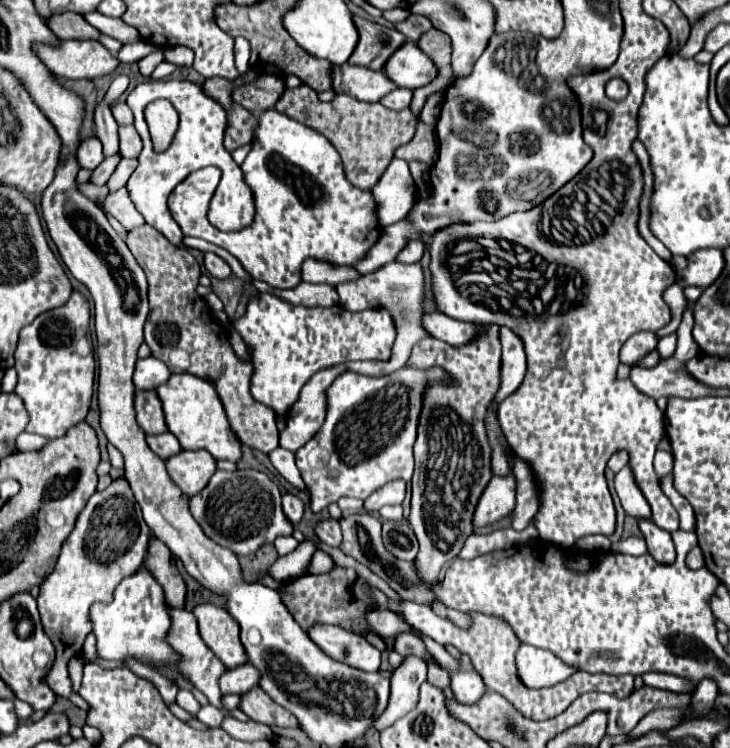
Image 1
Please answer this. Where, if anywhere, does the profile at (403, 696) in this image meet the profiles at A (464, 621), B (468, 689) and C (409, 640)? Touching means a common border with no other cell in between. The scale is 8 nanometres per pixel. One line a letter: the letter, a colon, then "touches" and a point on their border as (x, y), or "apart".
A: apart
B: apart
C: touches (416, 655)

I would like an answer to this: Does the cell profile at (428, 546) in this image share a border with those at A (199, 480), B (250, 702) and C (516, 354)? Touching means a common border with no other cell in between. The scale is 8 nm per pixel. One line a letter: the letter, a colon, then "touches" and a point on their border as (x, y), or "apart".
A: apart
B: apart
C: touches (501, 362)

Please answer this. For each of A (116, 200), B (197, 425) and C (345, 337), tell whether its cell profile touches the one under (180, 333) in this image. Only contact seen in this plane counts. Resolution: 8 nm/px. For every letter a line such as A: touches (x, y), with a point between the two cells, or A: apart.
A: touches (136, 227)
B: touches (221, 403)
C: touches (252, 393)

